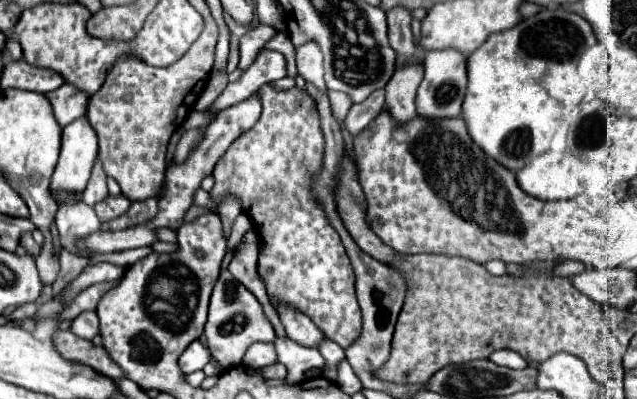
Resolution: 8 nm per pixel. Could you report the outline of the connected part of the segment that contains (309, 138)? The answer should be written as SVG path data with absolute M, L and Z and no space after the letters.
M265 85L257 89L257 97L263 105L259 123L255 123L249 131L235 139L225 155L221 155L221 159L215 163L215 185L209 195L217 207L227 195L233 195L241 203L241 211L249 215L249 219L257 227L255 231L259 233L259 237L263 237L257 271L267 287L269 299L273 303L277 301L281 305L299 309L301 313L309 315L331 341L349 347L349 343L353 343L353 339L361 335L361 311L355 297L355 275L337 231L329 225L321 203L311 191L313 177L323 167L325 155L325 139L319 123L317 105L307 91L297 87L279 91L271 85Z

